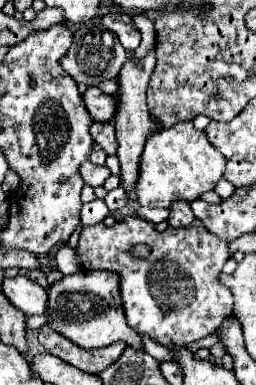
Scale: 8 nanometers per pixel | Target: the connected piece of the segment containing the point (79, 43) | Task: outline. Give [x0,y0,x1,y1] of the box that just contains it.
[60,21,128,87]

